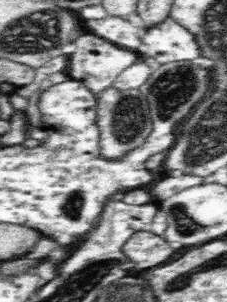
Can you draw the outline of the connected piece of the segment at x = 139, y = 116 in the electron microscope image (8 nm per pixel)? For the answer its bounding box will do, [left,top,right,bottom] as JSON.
[97,86,152,158]

